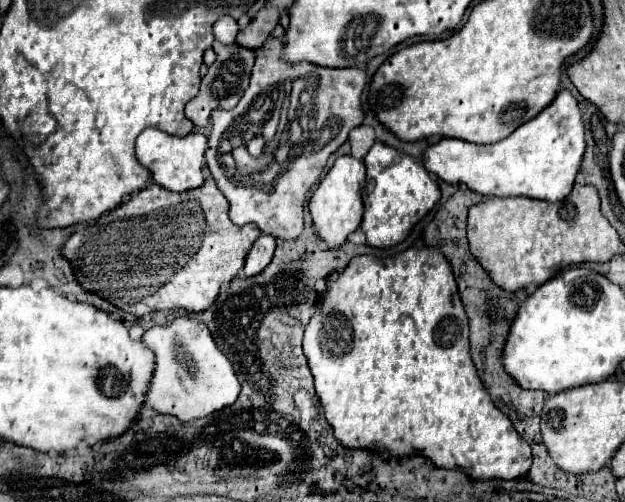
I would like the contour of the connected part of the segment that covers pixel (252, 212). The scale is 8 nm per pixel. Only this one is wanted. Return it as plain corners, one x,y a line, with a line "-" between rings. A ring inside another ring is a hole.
268,37
268,41
256,49
256,63
250,75
250,85
244,91
242,99
238,101
238,105
230,111
212,111
210,119
212,119
212,133
208,137
208,147
206,147
206,165
218,185
218,189
224,193
224,197
230,203
230,219
236,225
246,225
246,223
254,223
258,225
258,229
266,235
272,235
276,239
296,239
302,229
304,229
304,197
310,191
310,187
320,179
324,165
328,161
328,157
348,139
350,129
362,125
364,113
362,113
361,95
368,85
367,74
362,69
356,67
348,67
348,69
328,69
328,67
318,67
312,63
296,63
296,65
288,65
280,59
282,53
282,41
-
278,121
280,121
280,129
290,129
290,131
282,131
280,135
290,135
288,139
280,139
276,141
276,131
278,131
-
264,125
274,125
274,131
268,131
268,151
272,151
272,163
266,165
260,173
244,173
244,175
258,175
252,181
248,181
246,177
240,177
240,173
226,173
226,167
234,167
232,163
226,161
226,153
220,153
220,141
222,139
232,139
232,137
242,137
244,141
262,135
264,133

